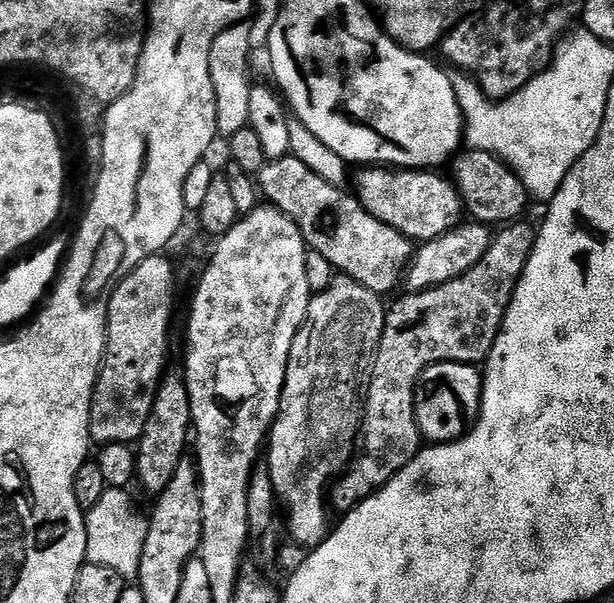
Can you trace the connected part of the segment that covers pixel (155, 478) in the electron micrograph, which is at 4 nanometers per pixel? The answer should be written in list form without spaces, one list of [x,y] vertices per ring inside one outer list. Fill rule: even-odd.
[[[168,371],[159,381],[159,389],[153,402],[153,410],[149,410],[149,422],[145,422],[145,430],[137,441],[137,477],[138,483],[152,494],[163,492],[173,482],[173,474],[177,474],[177,466],[185,459],[189,448],[189,437],[192,435],[191,407],[189,406],[189,390],[184,373]]]

